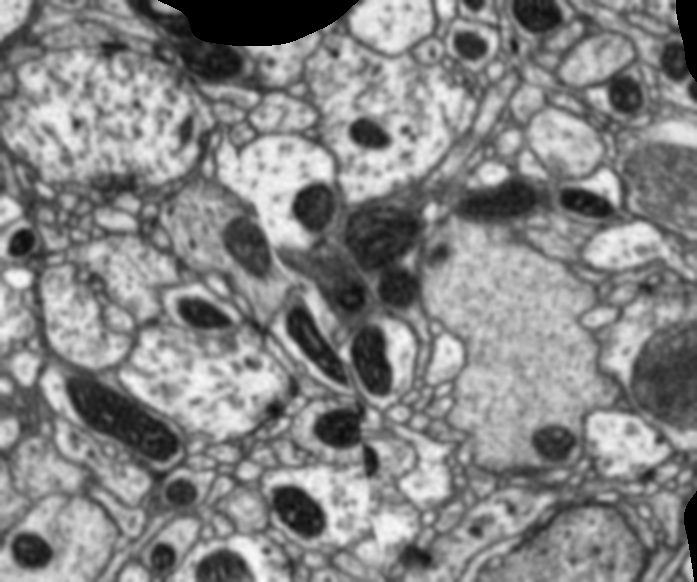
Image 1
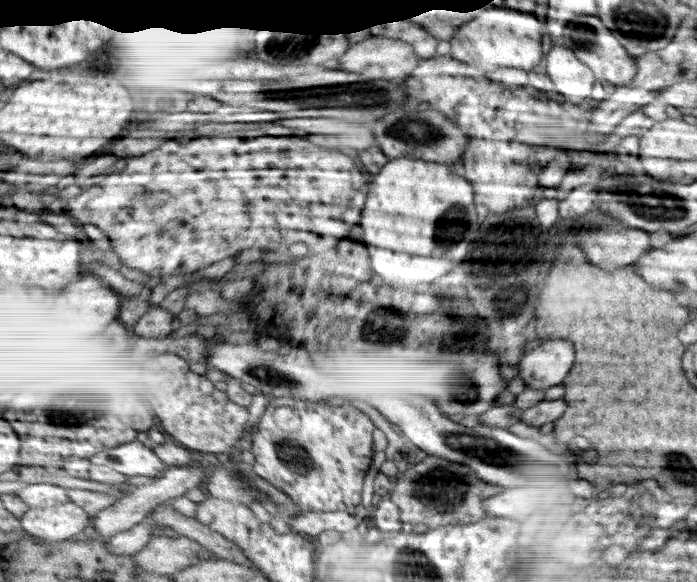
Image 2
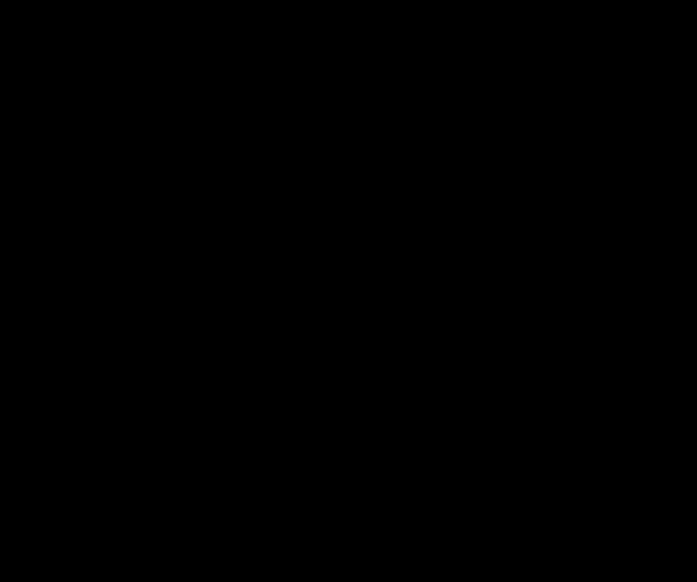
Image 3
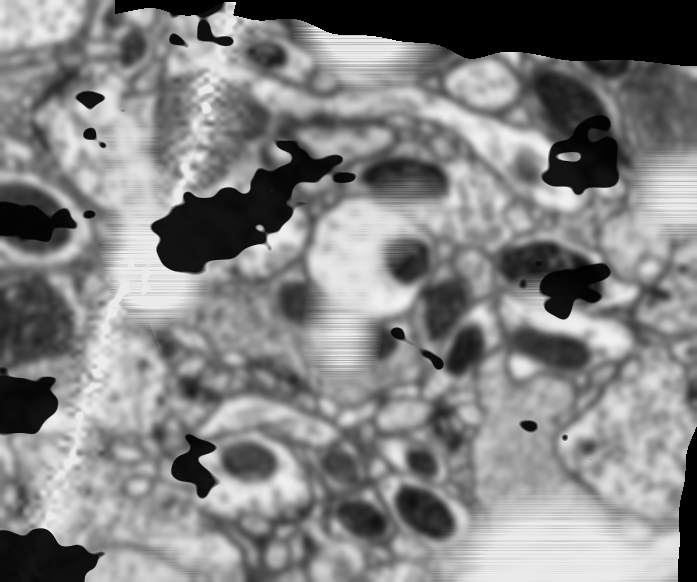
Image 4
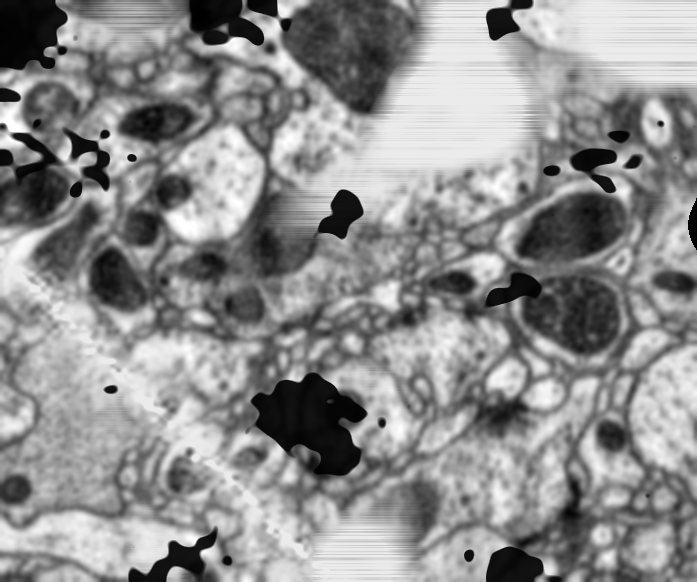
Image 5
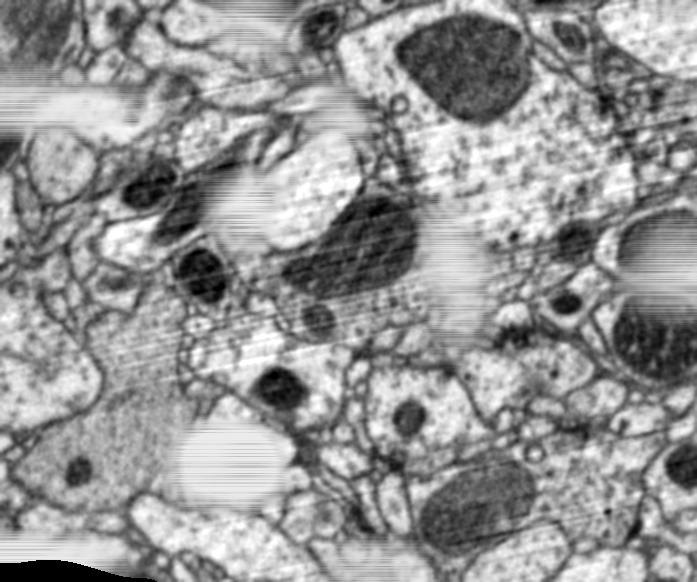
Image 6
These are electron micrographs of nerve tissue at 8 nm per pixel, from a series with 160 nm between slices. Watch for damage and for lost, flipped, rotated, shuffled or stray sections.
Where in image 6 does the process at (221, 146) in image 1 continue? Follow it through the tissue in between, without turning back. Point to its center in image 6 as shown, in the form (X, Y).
(298, 201)

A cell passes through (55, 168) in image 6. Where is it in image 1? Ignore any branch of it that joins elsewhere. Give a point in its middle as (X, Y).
(566, 145)

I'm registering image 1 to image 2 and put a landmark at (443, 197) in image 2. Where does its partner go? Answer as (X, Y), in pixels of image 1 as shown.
(316, 173)

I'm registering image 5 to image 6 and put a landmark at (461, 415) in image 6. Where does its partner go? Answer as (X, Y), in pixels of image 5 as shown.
(383, 407)

